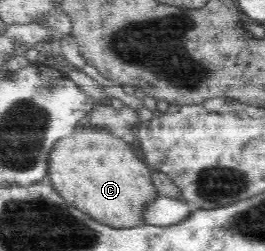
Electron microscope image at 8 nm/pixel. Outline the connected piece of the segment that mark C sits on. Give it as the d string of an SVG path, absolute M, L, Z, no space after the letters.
M88 124L78 126L72 136L64 136L54 144L53 152L49 157L47 178L66 201L94 220L112 228L134 228L146 224L142 212L146 210L150 200L154 200L158 195L151 179L151 169L136 157L122 136Z

